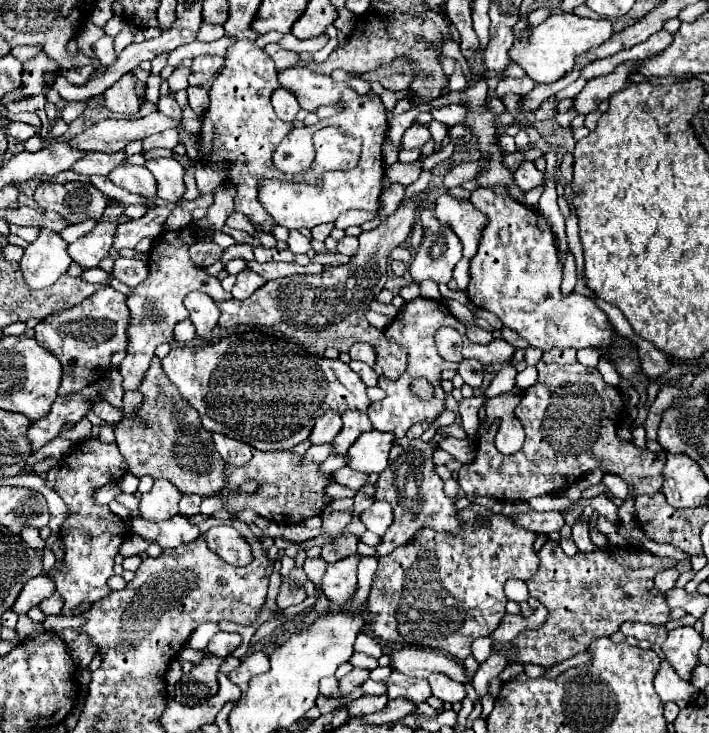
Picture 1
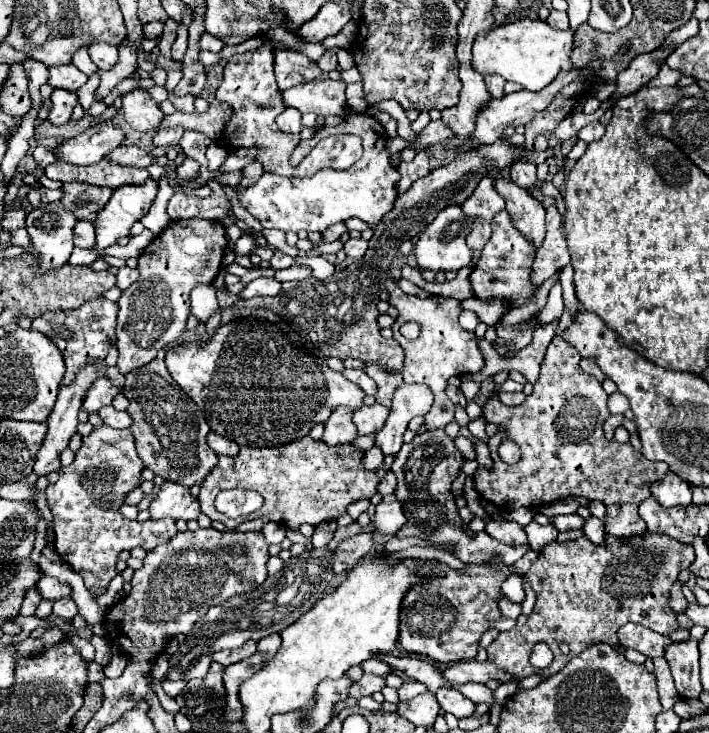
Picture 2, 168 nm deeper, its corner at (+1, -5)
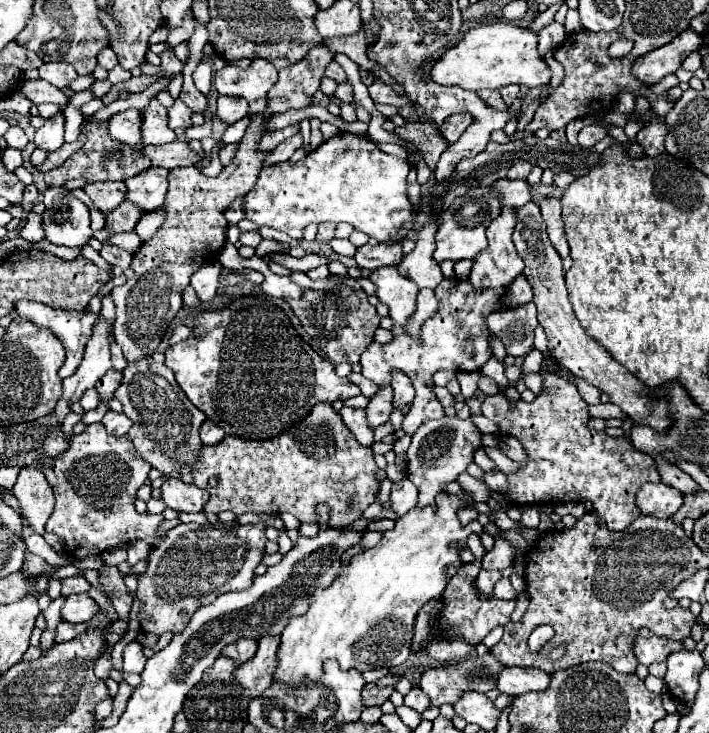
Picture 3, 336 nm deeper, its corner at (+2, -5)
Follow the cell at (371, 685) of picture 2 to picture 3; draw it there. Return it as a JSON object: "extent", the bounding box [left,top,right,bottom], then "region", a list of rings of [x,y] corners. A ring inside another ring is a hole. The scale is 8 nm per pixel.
{"extent":[362,674,398,706],"region":[[[388,674],[386,678],[374,682],[374,684],[366,684],[362,690],[362,698],[364,698],[364,706],[382,706],[390,694],[394,692],[398,682],[398,676]]]}

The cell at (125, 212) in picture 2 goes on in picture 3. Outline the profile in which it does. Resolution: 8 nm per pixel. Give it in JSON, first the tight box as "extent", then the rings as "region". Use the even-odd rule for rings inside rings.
{"extent":[126,166,168,210],"region":[[[152,166],[126,182],[128,198],[142,208],[156,210],[162,206],[168,190],[168,170]]]}

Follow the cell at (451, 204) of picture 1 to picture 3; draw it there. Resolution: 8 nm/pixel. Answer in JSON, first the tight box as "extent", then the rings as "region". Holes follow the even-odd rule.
{"extent":[492,178,532,208],"region":[[[502,178],[502,180],[494,182],[492,188],[502,192],[502,204],[504,206],[522,208],[524,204],[528,204],[532,200],[528,180],[508,180],[508,178]]]}

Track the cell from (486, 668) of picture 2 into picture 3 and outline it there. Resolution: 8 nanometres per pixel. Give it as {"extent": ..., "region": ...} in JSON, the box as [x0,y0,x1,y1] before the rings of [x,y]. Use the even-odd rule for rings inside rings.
{"extent":[498,668,550,696],"region":[[[506,668],[498,676],[498,690],[508,696],[526,692],[544,692],[550,686],[550,674],[538,668]]]}

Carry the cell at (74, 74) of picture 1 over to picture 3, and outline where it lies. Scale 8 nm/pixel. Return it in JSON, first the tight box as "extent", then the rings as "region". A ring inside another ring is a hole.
{"extent":[38,62,78,88],"region":[[[54,62],[54,64],[44,64],[42,68],[38,68],[40,78],[50,82],[56,88],[68,88],[68,84],[78,78],[74,66],[70,66],[68,62]]]}

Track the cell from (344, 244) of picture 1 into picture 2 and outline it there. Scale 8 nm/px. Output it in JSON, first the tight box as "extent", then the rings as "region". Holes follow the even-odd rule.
{"extent":[343,238,367,258],"region":[[[349,238],[349,240],[345,242],[343,250],[345,250],[345,254],[347,254],[349,258],[361,258],[361,256],[365,254],[365,250],[367,250],[367,242],[365,242],[363,238],[359,238],[359,240]]]}

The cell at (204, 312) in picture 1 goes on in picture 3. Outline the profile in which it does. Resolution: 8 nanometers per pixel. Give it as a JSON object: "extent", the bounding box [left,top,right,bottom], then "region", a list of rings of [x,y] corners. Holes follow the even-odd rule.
{"extent":[190,262,222,302],"region":[[[208,262],[202,264],[190,278],[190,286],[196,290],[198,298],[202,302],[208,302],[216,296],[218,290],[218,278],[220,278],[220,270],[222,266],[218,262]]]}

